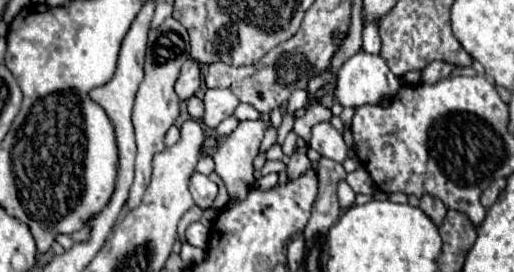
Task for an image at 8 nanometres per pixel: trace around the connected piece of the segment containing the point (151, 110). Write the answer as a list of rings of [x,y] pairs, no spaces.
[[[167,17],[159,29],[149,33],[147,41],[147,51],[145,51],[145,77],[139,85],[137,99],[135,99],[135,109],[133,109],[133,127],[135,127],[135,141],[137,141],[137,161],[135,161],[135,181],[129,191],[129,199],[125,203],[125,209],[133,209],[141,203],[145,187],[149,185],[151,179],[151,159],[157,151],[165,149],[165,133],[167,129],[175,123],[179,115],[179,99],[173,89],[181,65],[189,57],[189,33],[187,29],[173,17]]]

